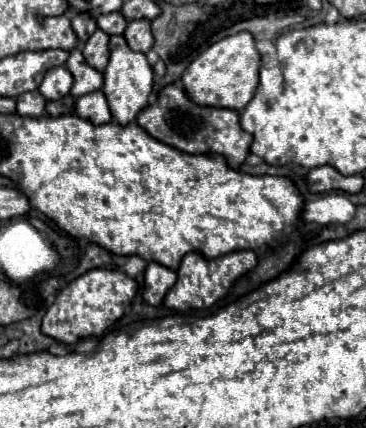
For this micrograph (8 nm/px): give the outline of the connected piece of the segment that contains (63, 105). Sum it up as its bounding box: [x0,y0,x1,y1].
[47,98,73,116]

